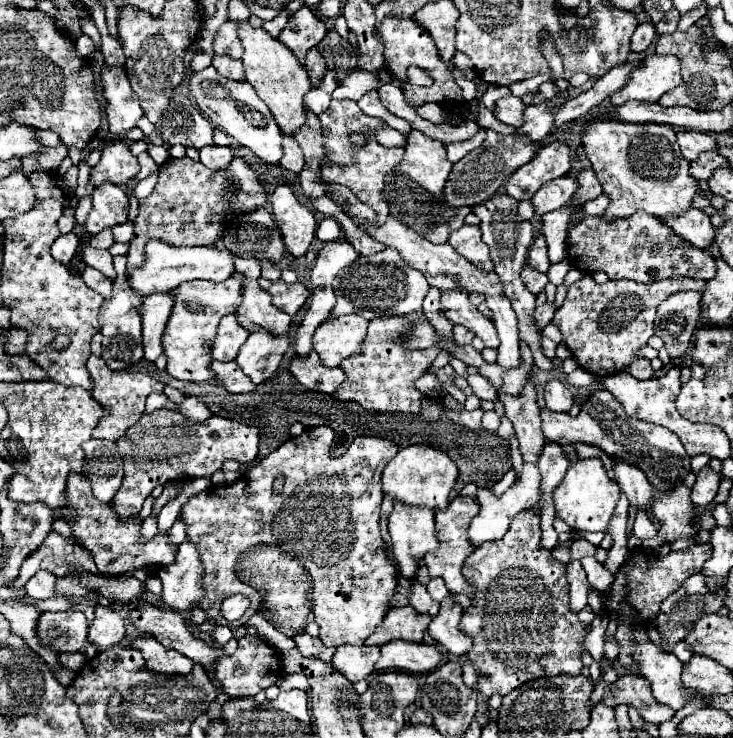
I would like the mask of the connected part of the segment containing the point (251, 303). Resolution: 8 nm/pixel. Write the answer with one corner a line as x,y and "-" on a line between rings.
236,259
236,271
244,273
244,301
238,307
238,323
252,333
260,327
274,337
286,333
290,329
292,317
274,307
270,301
270,293
258,287
260,261

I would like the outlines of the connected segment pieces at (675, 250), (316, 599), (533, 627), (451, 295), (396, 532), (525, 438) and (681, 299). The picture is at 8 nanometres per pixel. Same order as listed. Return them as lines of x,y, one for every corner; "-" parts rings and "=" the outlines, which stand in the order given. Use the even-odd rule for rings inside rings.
572,205
570,207
570,225
568,225
568,263
574,269
584,271
586,275
596,273
596,271
604,271
610,279
630,279
636,283
650,283
650,281
660,281
660,279
668,279
668,277
692,277
692,279
710,279
716,273
716,261
712,257
712,253
708,253
706,249
694,249
694,245
690,245
688,241
682,241
682,237
678,237
674,233
674,229
670,229
668,225
662,225
662,221
650,213
634,213
630,217
624,219
616,219
616,221
606,221
606,217
584,217
580,221
574,223
574,215
582,209
582,205
=
312,427
306,429
300,437
292,437
274,453
264,457
258,465
254,465
242,479
232,485
212,485
208,491
194,495
180,511
188,525
188,539
196,543
200,551
202,565
206,569
204,589
208,591
204,599
204,611
208,611
210,619
216,619
218,625
228,625
230,629
246,625
248,617
260,611
262,597
258,597
258,589
252,585
242,585
238,581
238,573
234,573
234,565
238,565
238,557
248,549
278,549
278,553
286,553
298,561
302,561
304,569
310,573
313,583
312,611
315,622
320,625
320,641
326,647
340,645
362,645
368,635
382,623
386,611
390,611
390,601
396,593
398,575
396,565
388,561
386,553
382,553
384,541
380,537
378,521
380,521
380,503
382,489
380,477
386,463
398,453
398,445
394,441
386,441
380,437
356,437
344,455
334,457
334,431
330,427
-
276,477
284,477
284,487
274,491
-
230,595
244,595
250,599
250,607
238,621
226,621
222,617
222,603
=
522,511
514,517
510,529
500,541
482,545
464,561
462,573
470,585
476,587
472,605
462,613
460,631
474,639
474,647
468,651
468,659
478,673
478,689
490,697
494,693
506,695
510,689
522,683
546,677
546,675
578,675
582,669
580,653
582,641
590,625
582,625
568,609
568,589
566,565
556,561
550,551
540,549
540,517
532,511
=
464,289
442,291
440,309
446,309
446,317
454,325
462,325
480,337
486,347
498,347
498,335
492,321
468,301
468,293
=
394,503
394,511
388,517
388,531
400,573
402,577
412,579
424,555
438,547
434,513
=
532,379
526,381
526,385
518,397
500,393
498,399
504,405
504,415
514,423
524,462
537,463
546,440
540,429
542,421
540,421
540,407
536,403
538,399
536,399
534,381
=
680,291
668,297
656,313
654,331
664,341
664,347
672,359
686,353
692,337
698,329
702,295
696,291

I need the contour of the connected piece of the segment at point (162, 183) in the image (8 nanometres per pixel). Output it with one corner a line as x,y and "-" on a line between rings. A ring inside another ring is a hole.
190,157
168,159
160,165
158,183
154,191
140,201
140,211
134,221
134,237
128,243
128,265
126,275
146,261
144,247
146,241
158,239
174,247
196,247
196,245
216,245
226,229
230,229
230,219
238,213
250,213
250,209
264,207
268,203
266,185
260,181
258,173
242,159
232,157
226,169
210,171
202,163

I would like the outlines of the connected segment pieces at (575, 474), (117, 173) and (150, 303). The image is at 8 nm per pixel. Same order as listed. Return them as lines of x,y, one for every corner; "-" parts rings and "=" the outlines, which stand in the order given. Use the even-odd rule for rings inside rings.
582,459
576,465
568,467
564,481
554,489
556,515
572,531
606,531
620,499
620,493
622,491
618,483
588,483
588,459
=
116,141
116,143
108,143
102,149
100,161
92,167
90,181
94,183
94,187
102,185
104,181
124,185
138,171
140,171
138,159
130,153
128,145
122,141
=
172,291
142,297
138,313
142,317
142,343
144,343
144,357
148,361
156,361
164,353
162,333
166,329
166,321
170,319
172,307
174,307

